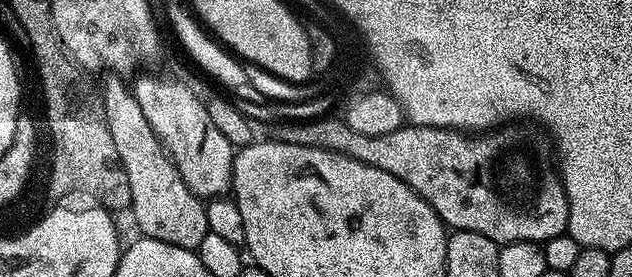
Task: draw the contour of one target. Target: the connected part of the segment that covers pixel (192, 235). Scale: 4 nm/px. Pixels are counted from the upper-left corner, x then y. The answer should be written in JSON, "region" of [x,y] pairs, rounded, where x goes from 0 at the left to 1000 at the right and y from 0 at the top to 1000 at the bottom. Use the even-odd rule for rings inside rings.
{"region":[[[174,271],[168,310],[160,310],[161,379],[168,394],[168,451],[177,473],[177,516],[190,560],[190,588],[203,632],[203,675],[209,690],[204,765],[212,769],[218,841],[226,856],[253,863],[253,877],[272,877],[312,906],[323,848],[332,838],[321,715],[309,704],[291,661],[275,578],[263,556],[256,509],[241,473],[222,372],[212,350],[207,310],[191,292],[191,274]]]}

